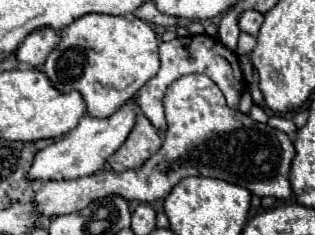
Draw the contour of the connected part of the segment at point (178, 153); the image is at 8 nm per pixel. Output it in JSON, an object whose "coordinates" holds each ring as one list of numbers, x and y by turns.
{"coordinates":[[185,75,177,79,165,95,165,115,167,131,163,145,139,171,115,173,105,169,89,177,47,181,45,187,33,197,37,213,45,217,75,213,85,209,89,201,97,201,105,195,119,195,127,201,151,203,165,199,173,185,193,175,223,179,245,187,259,197,291,197,293,191,289,183,289,169,295,157,291,139,283,139,283,131,277,131,267,123,257,123,239,109,231,109,219,87,209,77]]}

